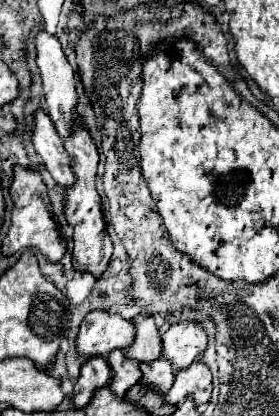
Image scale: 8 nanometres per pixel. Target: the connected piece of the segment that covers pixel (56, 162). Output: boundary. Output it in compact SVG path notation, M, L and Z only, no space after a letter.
M38 111L34 117L34 147L38 151L38 155L42 157L46 169L50 171L50 175L56 179L58 185L62 187L70 187L74 185L76 177L70 169L70 157L64 149L64 141L58 137L54 123L50 121L50 117L44 111Z

